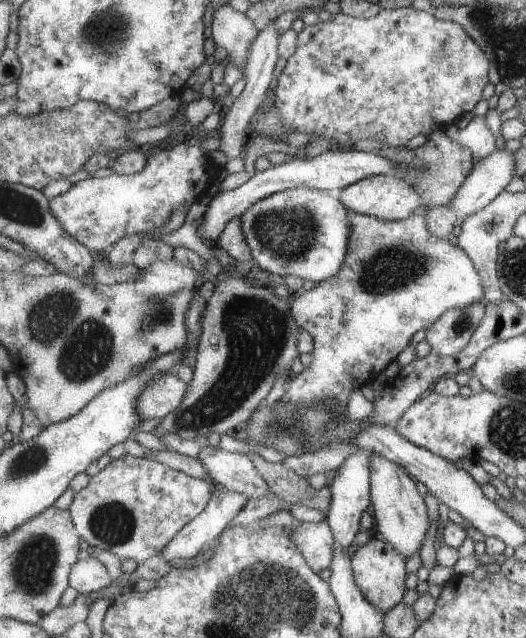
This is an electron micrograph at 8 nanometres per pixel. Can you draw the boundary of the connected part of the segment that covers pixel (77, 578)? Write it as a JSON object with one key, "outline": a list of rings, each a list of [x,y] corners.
{"outline":[[[95,557],[80,558],[72,568],[70,587],[79,593],[93,593],[112,584],[112,576],[106,566]]]}

